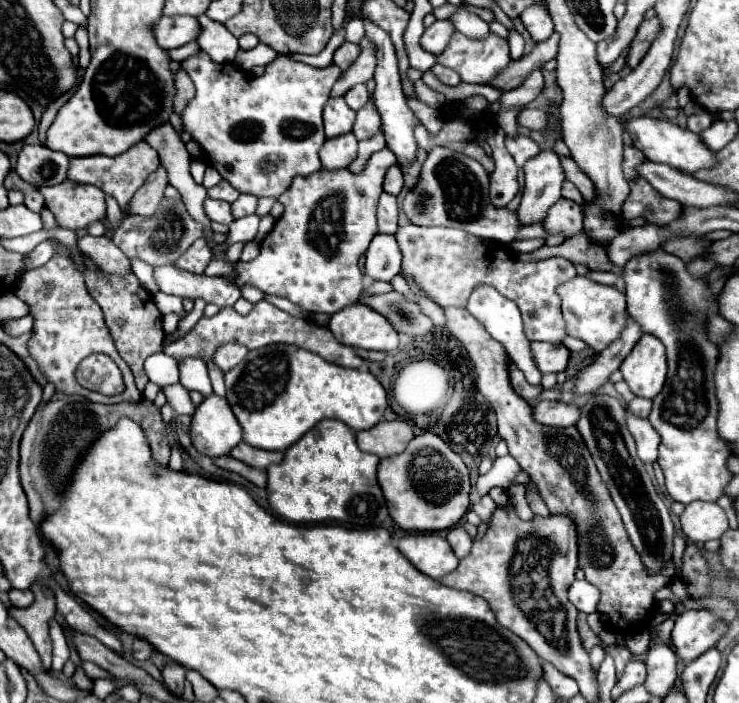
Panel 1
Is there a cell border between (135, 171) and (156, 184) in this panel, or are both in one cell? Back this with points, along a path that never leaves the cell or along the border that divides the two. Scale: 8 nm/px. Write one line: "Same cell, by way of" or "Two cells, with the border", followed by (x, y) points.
Two cells, with the border (129, 214), (129, 205), (131, 204), (134, 194), (136, 194), (136, 192), (144, 185), (144, 182), (146, 182), (148, 176), (155, 171)

